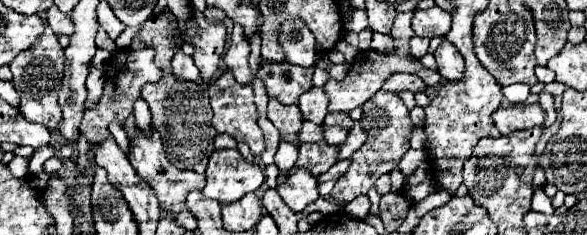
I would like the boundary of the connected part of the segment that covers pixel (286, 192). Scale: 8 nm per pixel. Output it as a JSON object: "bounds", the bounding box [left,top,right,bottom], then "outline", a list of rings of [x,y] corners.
{"bounds":[277,168,319,212],"outline":[[[301,168],[295,172],[289,172],[285,182],[277,186],[277,192],[285,200],[285,204],[291,206],[293,212],[301,212],[307,204],[319,198],[317,178],[313,178],[309,170],[301,170]]]}

